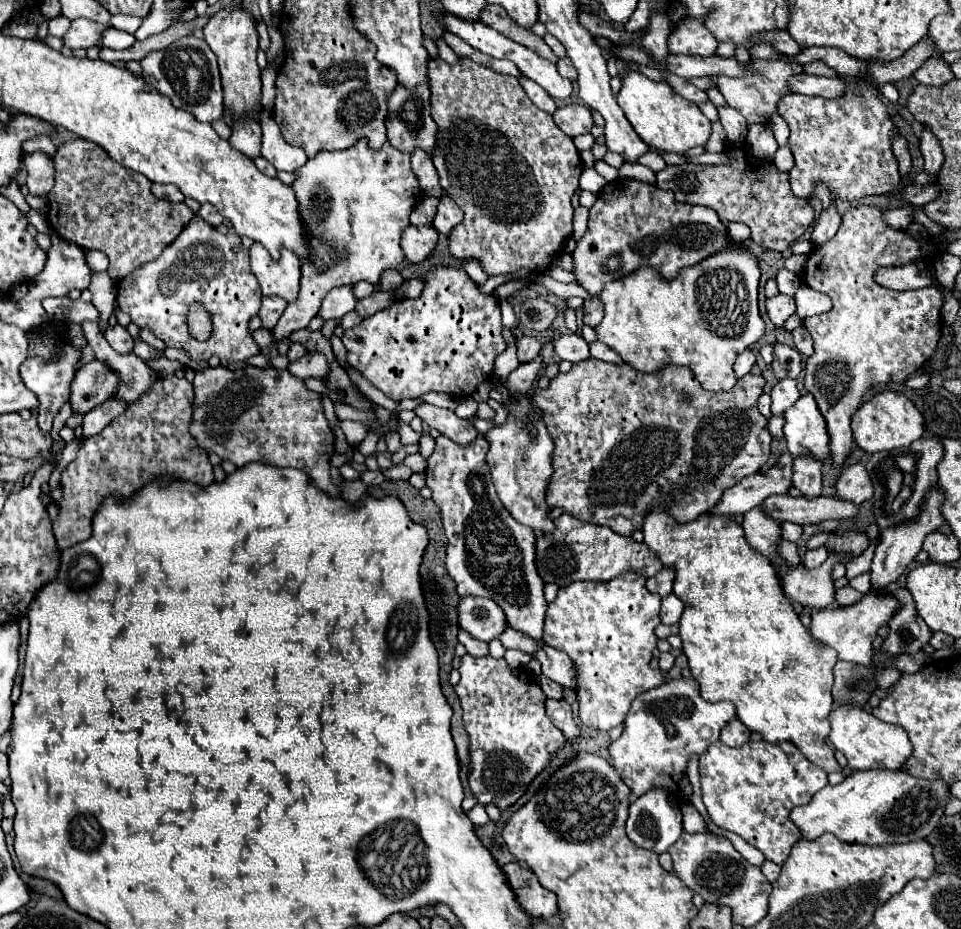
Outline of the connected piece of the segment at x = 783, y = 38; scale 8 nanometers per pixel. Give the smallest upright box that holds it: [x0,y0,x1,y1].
[773,30,801,54]

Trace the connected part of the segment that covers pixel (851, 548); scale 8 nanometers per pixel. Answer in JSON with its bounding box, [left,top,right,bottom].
[807,530,869,554]

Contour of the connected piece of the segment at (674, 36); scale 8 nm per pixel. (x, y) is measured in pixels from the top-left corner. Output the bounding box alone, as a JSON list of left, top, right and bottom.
[669,18,717,56]

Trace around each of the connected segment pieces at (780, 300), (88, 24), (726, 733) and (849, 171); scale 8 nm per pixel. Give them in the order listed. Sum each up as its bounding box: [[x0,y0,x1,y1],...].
[[767,294,795,326],[63,18,109,50],[719,720,751,746],[777,40,931,200]]

